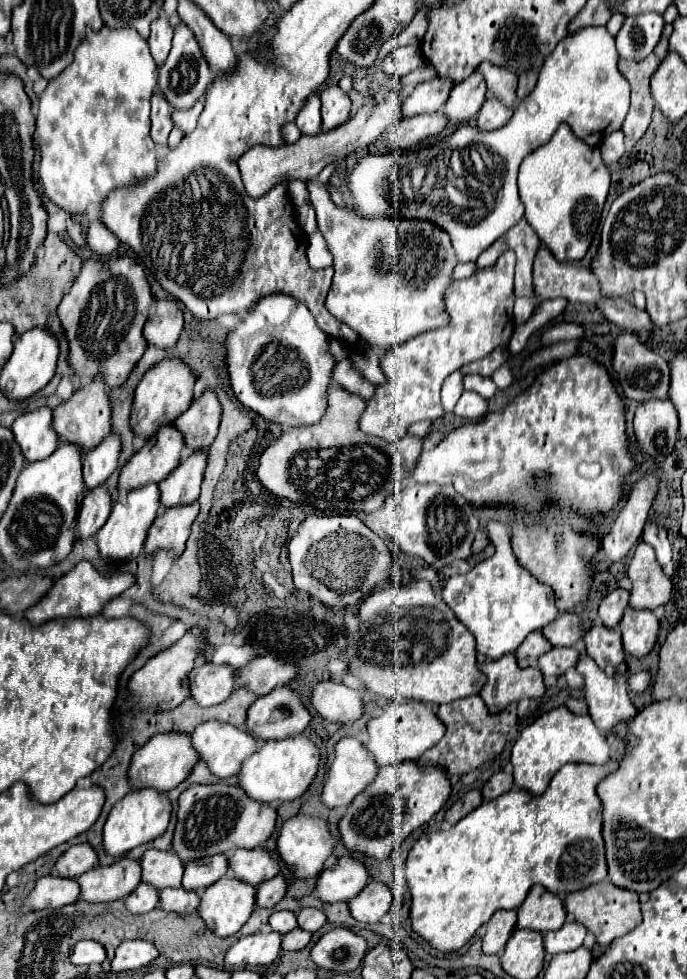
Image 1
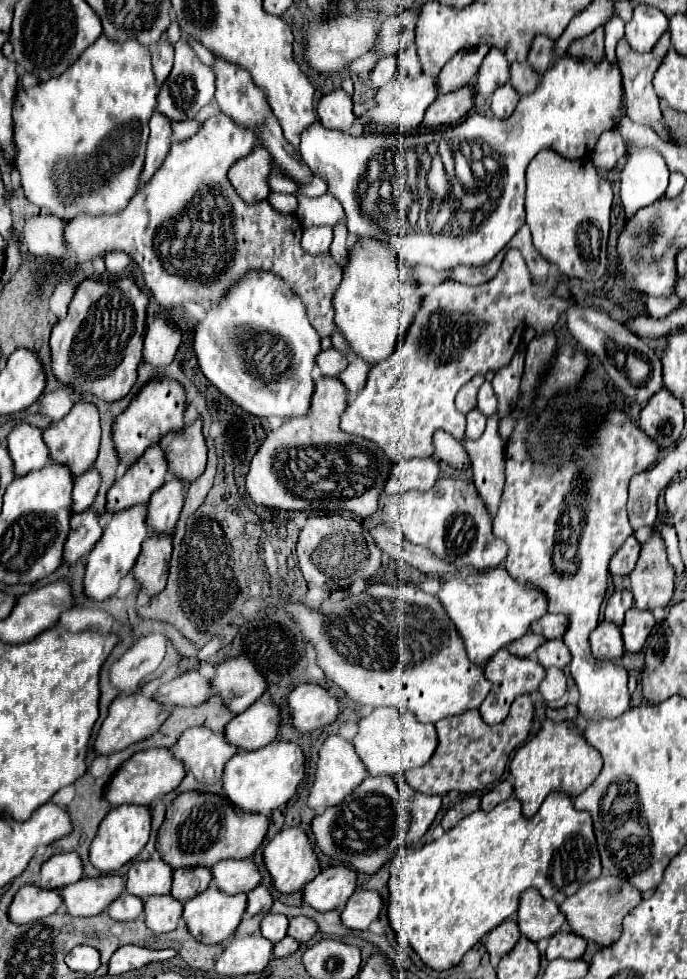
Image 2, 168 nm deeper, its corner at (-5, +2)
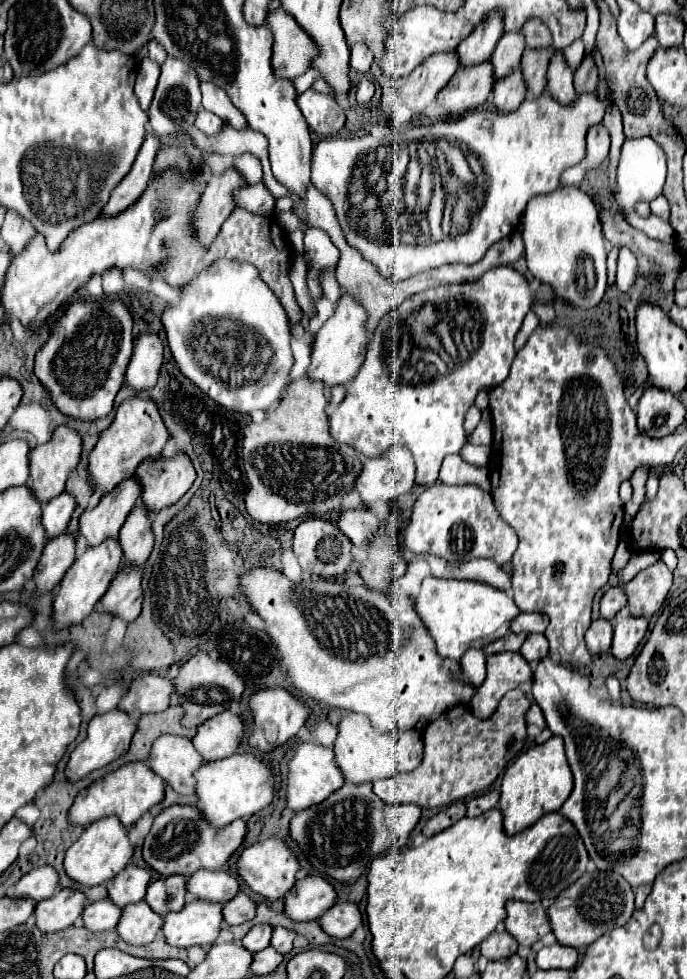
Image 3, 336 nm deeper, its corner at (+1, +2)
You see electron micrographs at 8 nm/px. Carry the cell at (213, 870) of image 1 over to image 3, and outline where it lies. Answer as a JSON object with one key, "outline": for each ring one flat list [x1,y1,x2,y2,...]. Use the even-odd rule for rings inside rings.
{"outline":[[180,874,158,878,156,882,152,882,148,886,148,892,146,892,144,900,158,914,168,914,168,912,182,910,184,900,186,900,186,882,188,882,188,878,180,876]]}

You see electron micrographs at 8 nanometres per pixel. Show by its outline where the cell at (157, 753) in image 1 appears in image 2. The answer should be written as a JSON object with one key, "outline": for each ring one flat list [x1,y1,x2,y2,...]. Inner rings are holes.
{"outline":[[152,748,152,750,144,750,134,754,132,758,128,758,114,774,112,782,108,782,106,786,106,794,104,800,116,808,122,804,138,804,138,806,150,806,156,798,170,794,186,776,184,766,174,760,172,752,168,748]]}

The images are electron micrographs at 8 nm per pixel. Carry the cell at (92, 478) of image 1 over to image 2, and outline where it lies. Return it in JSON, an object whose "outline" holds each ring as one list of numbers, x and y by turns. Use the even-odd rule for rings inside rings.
{"outline":[[88,470,86,474,82,474,82,478,76,478,72,490,72,506,70,506,72,514,88,510,96,498,98,488,100,488,100,474,96,470]]}

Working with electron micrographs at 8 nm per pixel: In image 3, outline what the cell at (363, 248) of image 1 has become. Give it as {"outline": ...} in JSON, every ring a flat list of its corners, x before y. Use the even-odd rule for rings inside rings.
{"outline":[[344,292,336,304,336,312,324,322,324,326,316,334,314,348,312,348,312,364,308,368,308,376,312,380,326,382,326,388,350,382,366,360,368,344,372,338,372,332,368,330,366,324,368,324,366,308,352,294]]}

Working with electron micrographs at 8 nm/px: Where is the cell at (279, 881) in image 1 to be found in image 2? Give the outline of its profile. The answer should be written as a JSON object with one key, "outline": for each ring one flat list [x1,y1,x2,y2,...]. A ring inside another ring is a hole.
{"outline":[[256,886,254,890,250,890,246,894,248,904,246,904,246,914,254,916,254,914,266,914,272,908,272,896,264,886]]}

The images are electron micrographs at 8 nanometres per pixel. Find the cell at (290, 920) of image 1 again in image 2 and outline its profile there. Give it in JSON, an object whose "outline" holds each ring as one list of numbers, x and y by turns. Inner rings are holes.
{"outline":[[266,914,260,924,262,936,272,944,280,942,286,936,286,928,288,928,288,918,282,914]]}

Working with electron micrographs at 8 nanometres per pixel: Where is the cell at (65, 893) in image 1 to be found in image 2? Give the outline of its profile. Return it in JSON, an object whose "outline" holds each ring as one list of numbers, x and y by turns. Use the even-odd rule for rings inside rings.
{"outline":[[32,884,22,886,8,908,8,918,14,924,26,924,54,914,60,904,62,902,56,890,38,890]]}

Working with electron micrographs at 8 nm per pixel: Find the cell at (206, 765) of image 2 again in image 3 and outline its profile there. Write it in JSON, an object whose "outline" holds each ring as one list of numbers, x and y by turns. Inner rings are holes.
{"outline":[[160,736,150,752,148,766,156,770,178,794,194,794,196,778,194,772,204,764,200,752,192,746,190,738,184,736]]}

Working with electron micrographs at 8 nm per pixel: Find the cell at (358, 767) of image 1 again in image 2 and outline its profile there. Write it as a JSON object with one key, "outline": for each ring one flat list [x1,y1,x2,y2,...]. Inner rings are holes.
{"outline":[[328,736,318,752,318,762,316,762,316,774,314,774,314,782,308,794,308,808,312,810,324,810,328,806,334,806,338,802,342,802,342,798,346,794,350,794,358,782,362,782,368,776,362,760,356,756,354,746,340,738,340,736]]}

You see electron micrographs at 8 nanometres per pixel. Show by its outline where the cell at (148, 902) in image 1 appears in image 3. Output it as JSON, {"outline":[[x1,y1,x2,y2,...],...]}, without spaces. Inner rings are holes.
{"outline":[[110,898,88,904,84,908,84,914,82,914,84,926,92,932,102,932,102,930,116,928,120,918,122,918,122,908,116,906]]}

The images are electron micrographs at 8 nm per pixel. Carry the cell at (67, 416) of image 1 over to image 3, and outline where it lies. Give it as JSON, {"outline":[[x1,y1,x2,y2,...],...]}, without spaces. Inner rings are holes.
{"outline":[[66,424,58,426,46,444,36,446,30,452,30,484,28,484,32,488,32,492,36,494,36,498,40,498,42,502,48,502,56,494,62,494,66,488,68,476,80,464,80,454,82,454,82,436]]}

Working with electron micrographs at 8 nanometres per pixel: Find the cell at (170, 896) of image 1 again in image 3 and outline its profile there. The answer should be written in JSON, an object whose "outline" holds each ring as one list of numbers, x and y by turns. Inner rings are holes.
{"outline":[[142,900,124,906,124,914,116,930,126,942,142,946,142,944,150,944,154,938,160,936,162,924,164,924,164,916,156,914,148,906,148,902]]}

